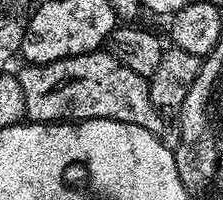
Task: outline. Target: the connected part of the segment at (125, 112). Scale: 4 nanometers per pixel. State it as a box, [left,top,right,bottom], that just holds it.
[17,50,173,142]

